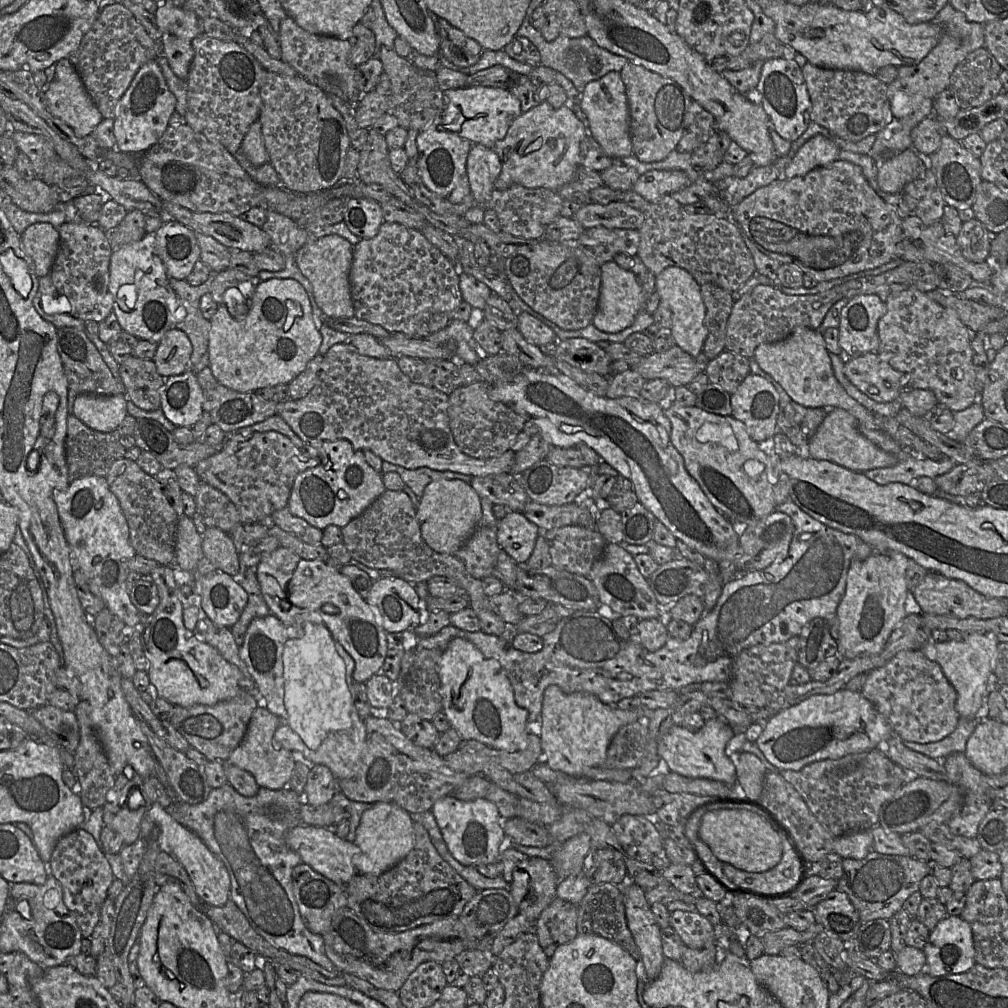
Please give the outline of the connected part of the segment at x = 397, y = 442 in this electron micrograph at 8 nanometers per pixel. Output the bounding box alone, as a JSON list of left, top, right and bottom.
[276,343,515,477]

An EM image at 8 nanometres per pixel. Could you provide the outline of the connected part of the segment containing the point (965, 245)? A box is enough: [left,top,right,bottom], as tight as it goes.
[956,218,996,263]

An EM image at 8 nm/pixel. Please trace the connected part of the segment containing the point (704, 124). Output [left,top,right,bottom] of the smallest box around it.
[675,101,715,153]

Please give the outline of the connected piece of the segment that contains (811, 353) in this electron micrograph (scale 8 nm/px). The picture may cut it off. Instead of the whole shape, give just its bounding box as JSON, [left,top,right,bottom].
[754,327,945,460]

